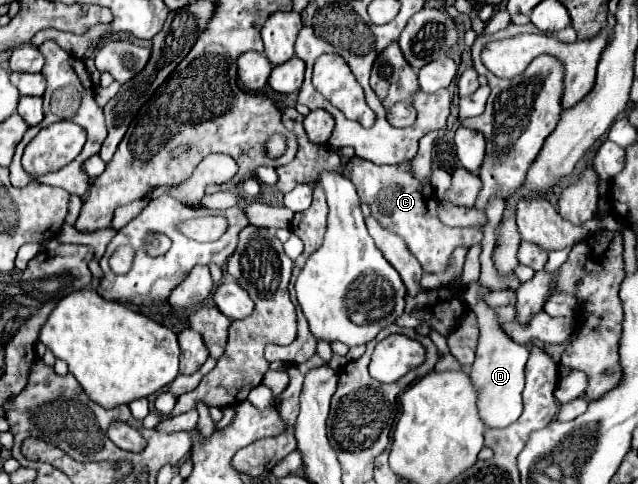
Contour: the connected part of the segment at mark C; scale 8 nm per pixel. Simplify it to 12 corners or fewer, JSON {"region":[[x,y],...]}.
{"region":[[351,158],[361,202],[423,266],[449,266],[481,230],[439,222],[435,192],[409,162]]}

